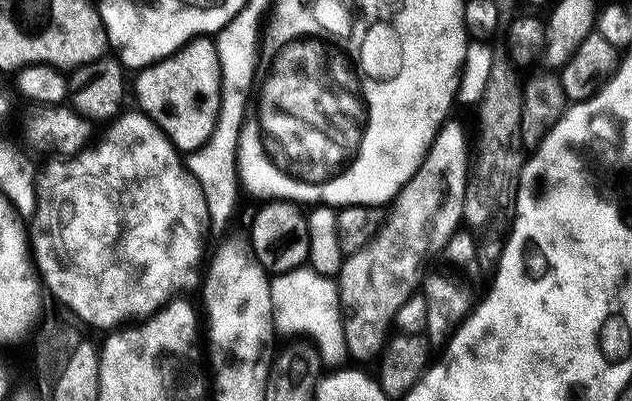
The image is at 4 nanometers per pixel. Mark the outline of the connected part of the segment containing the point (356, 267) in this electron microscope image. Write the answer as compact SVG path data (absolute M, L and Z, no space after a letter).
M448 119L440 127L436 139L431 143L430 150L424 155L420 167L408 179L408 183L399 191L389 206L388 214L382 222L378 234L374 236L365 249L349 254L343 260L342 269L336 276L338 286L338 302L342 305L342 327L346 340L346 352L358 361L373 362L382 352L382 346L388 340L396 311L404 304L404 299L411 297L421 286L430 260L447 248L456 234L458 225L463 224L464 195L466 185L470 181L472 168L472 145L466 142L466 133Z

